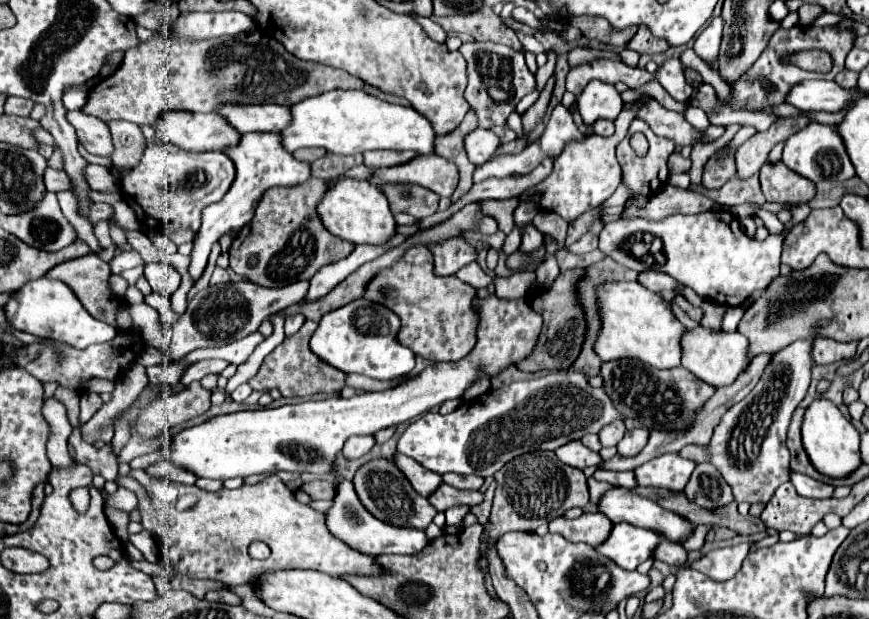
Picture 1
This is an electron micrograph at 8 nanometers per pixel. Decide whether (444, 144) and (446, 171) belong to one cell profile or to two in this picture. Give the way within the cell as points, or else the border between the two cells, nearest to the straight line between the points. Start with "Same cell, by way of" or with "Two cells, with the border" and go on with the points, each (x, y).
Two cells, with the border (434, 154), (440, 155), (441, 157), (447, 159), (447, 161), (452, 161), (453, 163), (456, 163), (459, 166), (459, 184), (451, 198)

